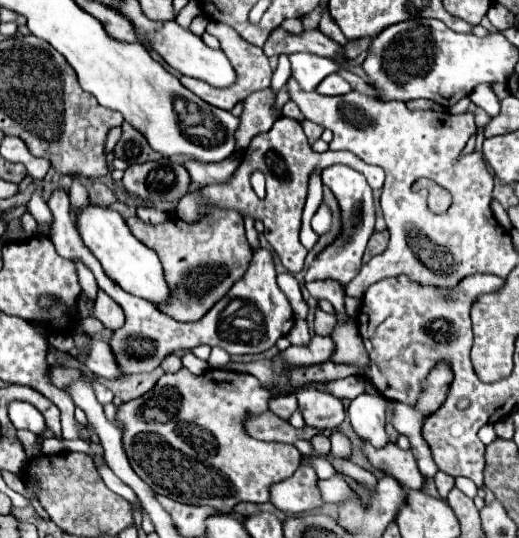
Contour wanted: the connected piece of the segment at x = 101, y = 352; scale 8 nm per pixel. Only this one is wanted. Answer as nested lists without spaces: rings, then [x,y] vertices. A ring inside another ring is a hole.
[[[94,340],[92,342],[92,348],[90,348],[90,356],[86,360],[86,366],[96,376],[102,376],[102,378],[108,378],[108,380],[122,378],[118,360],[116,360],[110,344],[106,344],[102,340]]]

